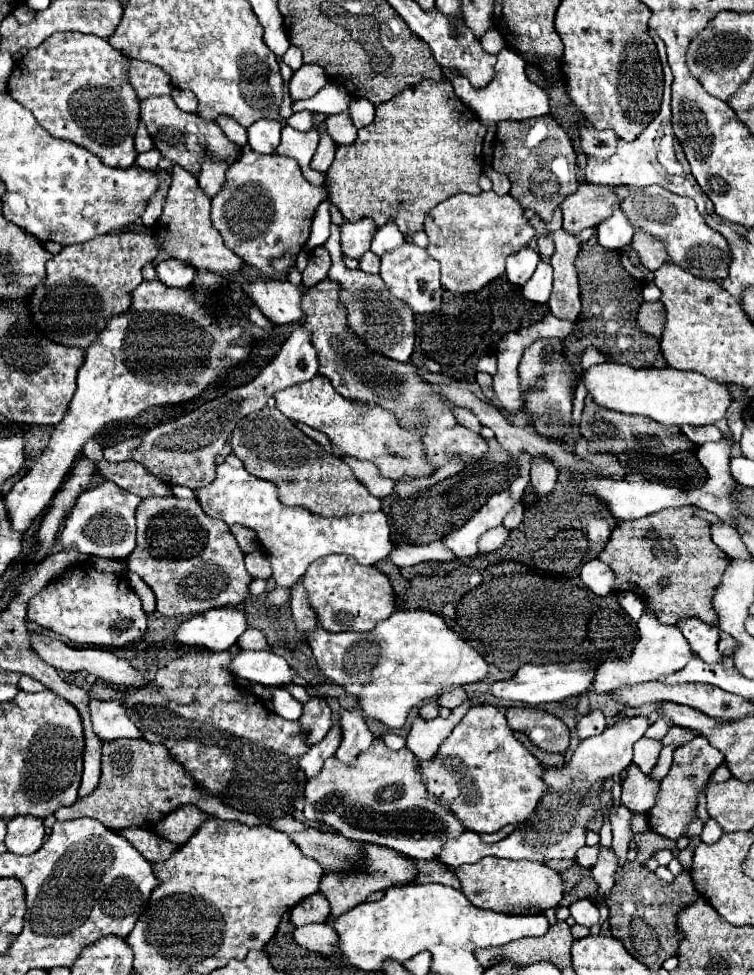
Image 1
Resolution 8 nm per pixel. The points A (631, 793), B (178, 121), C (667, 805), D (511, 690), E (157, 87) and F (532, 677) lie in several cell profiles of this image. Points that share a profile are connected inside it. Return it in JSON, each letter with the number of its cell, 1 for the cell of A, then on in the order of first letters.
{"A":1,"B":2,"C":3,"D":4,"E":5,"F":4}

